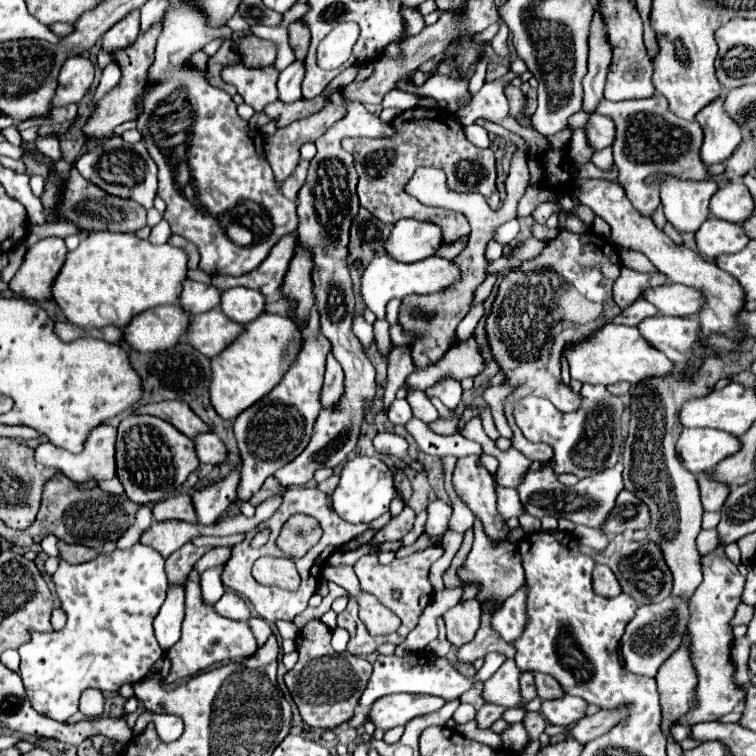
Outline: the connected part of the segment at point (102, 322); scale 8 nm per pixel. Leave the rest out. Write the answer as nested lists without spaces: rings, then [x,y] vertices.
[[[96,232],[84,238],[74,252],[68,252],[52,296],[64,316],[80,328],[92,330],[110,324],[124,328],[144,310],[176,304],[186,272],[186,252],[182,248],[170,244],[154,246],[148,240],[140,240],[136,234]]]

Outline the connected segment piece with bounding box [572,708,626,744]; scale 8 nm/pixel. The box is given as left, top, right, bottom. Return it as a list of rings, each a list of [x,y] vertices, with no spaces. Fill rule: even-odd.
[[[620,708],[618,712],[606,712],[606,710],[598,710],[592,716],[584,716],[582,720],[578,720],[578,724],[572,728],[572,738],[578,740],[580,744],[586,744],[602,734],[606,734],[612,726],[614,720],[618,720],[618,716],[622,716],[622,712],[626,712],[626,708]]]

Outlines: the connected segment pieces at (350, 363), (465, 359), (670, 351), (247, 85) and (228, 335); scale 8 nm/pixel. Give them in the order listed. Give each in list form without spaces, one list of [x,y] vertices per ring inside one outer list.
[[[348,104],[348,116],[338,120],[324,136],[316,140],[318,154],[312,158],[308,168],[306,184],[298,194],[298,238],[300,246],[312,252],[312,292],[316,296],[316,306],[320,312],[320,330],[330,340],[332,352],[336,360],[342,364],[344,370],[344,394],[338,400],[336,408],[322,408],[314,434],[306,450],[280,468],[274,476],[280,480],[282,486],[302,486],[312,480],[314,470],[318,468],[336,468],[344,458],[356,448],[360,426],[366,420],[366,414],[376,396],[376,372],[370,364],[364,346],[352,332],[352,318],[354,318],[354,290],[352,278],[348,270],[348,238],[350,238],[350,224],[358,214],[358,196],[356,196],[356,182],[358,176],[354,172],[352,156],[342,150],[340,140],[346,137],[392,138],[396,136],[396,128],[392,124],[382,122],[378,116],[370,114],[362,104]]]
[[[474,334],[466,340],[460,340],[458,344],[454,344],[450,348],[450,352],[438,362],[432,364],[430,368],[418,372],[414,370],[408,378],[406,378],[406,386],[410,390],[428,390],[434,384],[446,380],[446,378],[476,378],[478,374],[482,374],[484,370],[484,358],[482,352],[478,348],[478,342],[474,338]]]
[[[652,316],[642,320],[638,326],[642,336],[650,340],[658,350],[662,350],[678,366],[686,364],[694,344],[698,342],[700,322],[698,318],[672,318],[672,316]]]
[[[244,62],[228,64],[222,68],[222,80],[236,86],[244,102],[256,112],[264,112],[268,104],[278,102],[278,70],[274,64],[262,68],[248,68]]]
[[[214,308],[206,314],[192,318],[186,338],[188,338],[188,344],[198,348],[198,352],[214,358],[220,352],[224,352],[242,332],[244,332],[242,324],[224,316],[220,308]]]

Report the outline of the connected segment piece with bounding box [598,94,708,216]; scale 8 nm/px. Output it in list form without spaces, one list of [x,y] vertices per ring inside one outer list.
[[[654,94],[644,100],[610,102],[602,100],[598,114],[608,116],[616,124],[616,138],[612,142],[614,164],[618,166],[618,182],[626,190],[628,200],[644,216],[652,216],[660,204],[660,184],[648,184],[646,178],[654,174],[670,174],[680,180],[706,180],[706,166],[698,160],[698,148],[702,146],[702,128],[696,122],[682,120],[668,110],[666,98]]]

